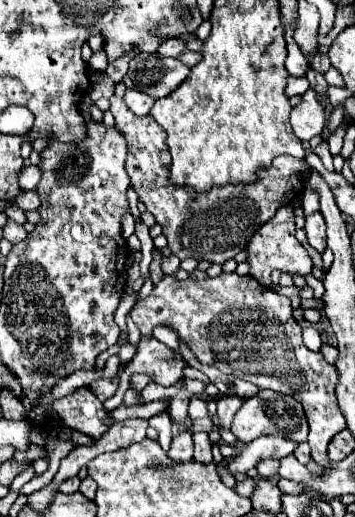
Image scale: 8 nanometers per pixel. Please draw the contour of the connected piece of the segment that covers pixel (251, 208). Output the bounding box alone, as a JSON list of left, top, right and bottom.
[110,96,312,264]

